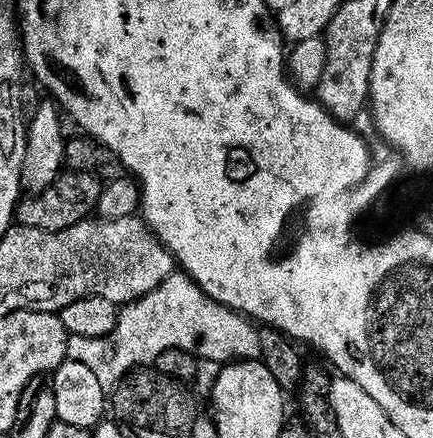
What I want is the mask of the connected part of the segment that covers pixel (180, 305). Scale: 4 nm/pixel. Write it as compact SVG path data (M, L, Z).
M183 271L174 272L164 285L158 286L152 293L123 306L112 333L100 338L71 336L66 353L69 362L87 366L95 374L95 378L99 379L100 387L110 393L131 371L153 366L158 361L160 353L168 349L182 349L200 361L212 361L218 363L217 365L256 361L262 356L259 328L245 316L239 315L237 311L212 301Z

